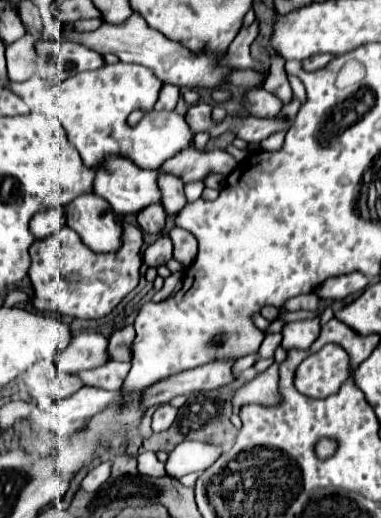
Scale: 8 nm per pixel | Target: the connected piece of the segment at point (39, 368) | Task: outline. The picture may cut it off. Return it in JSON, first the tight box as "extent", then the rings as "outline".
{"extent":[23,362,83,400],"outline":[[[39,362],[39,364],[35,364],[23,376],[23,382],[25,382],[25,390],[33,398],[47,396],[47,398],[55,398],[55,400],[67,398],[67,396],[71,396],[73,392],[77,392],[83,386],[83,382],[79,378],[61,374],[55,368],[55,364],[51,364],[51,362]]]}

